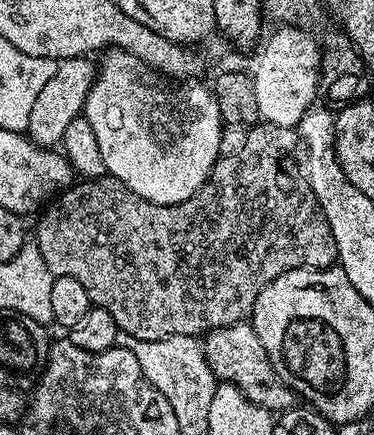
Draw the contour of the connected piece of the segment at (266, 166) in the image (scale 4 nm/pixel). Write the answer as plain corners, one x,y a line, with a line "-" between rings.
257,122
247,129
248,137
244,145
237,152
221,155
208,176
208,181
203,184
190,198
186,198
177,204
155,204
130,190
122,182
118,182
110,175
84,178
73,183
71,188
64,189
39,213
40,221
36,224
36,236
34,242
46,262
46,266
52,272
53,277
65,276
82,282
86,294
90,294
93,305
110,314
121,332
130,334
134,338
143,340
169,340
172,336
203,337
216,328
225,328
231,324
241,323
245,319
245,310
251,309
255,304
258,294
274,278
281,276
283,272
289,272
295,268
330,268
337,263
336,243
334,234
330,230
330,222
326,222
326,214
318,202
316,195
303,175
300,176
288,165
288,156
296,152
298,148
298,136
293,129
283,128

